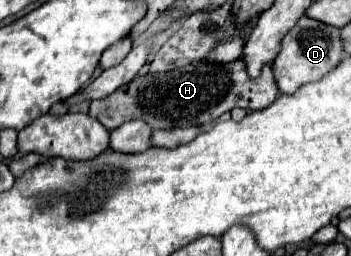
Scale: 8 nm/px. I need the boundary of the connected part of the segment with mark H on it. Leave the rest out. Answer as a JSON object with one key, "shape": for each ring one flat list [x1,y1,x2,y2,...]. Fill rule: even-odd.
{"shape":[[243,59,233,63,209,63,203,61,199,65,189,67,175,67,167,73,145,73,133,79,131,83,119,87,113,95,105,99,91,101,89,115,97,119,105,129,113,131,125,121,141,119,151,129,175,129,175,127,203,127,205,123,213,123,223,113,231,111,233,107,243,109,263,109,275,101,279,95,271,65,261,69,257,79,251,79,247,73,247,65],[133,101,135,101,135,115,133,115]]}

